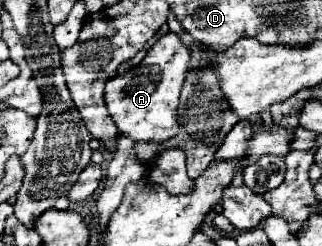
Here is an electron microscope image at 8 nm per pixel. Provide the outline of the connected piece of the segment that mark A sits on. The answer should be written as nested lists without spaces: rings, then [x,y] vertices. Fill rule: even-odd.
[[[168,32],[162,36],[142,60],[138,72],[118,74],[116,78],[106,82],[106,106],[110,116],[120,128],[120,134],[138,142],[166,142],[178,134],[178,98],[180,88],[184,84],[184,76],[188,72],[190,50],[182,44],[180,36]]]

